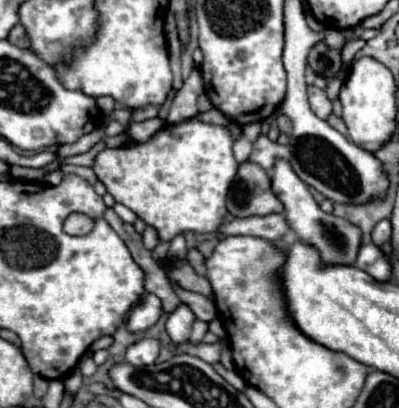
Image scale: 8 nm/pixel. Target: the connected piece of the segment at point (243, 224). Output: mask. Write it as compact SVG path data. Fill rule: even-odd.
M268 214L268 216L248 216L248 218L234 218L228 224L218 228L220 236L256 236L264 240L280 240L288 232L288 222L282 214Z

